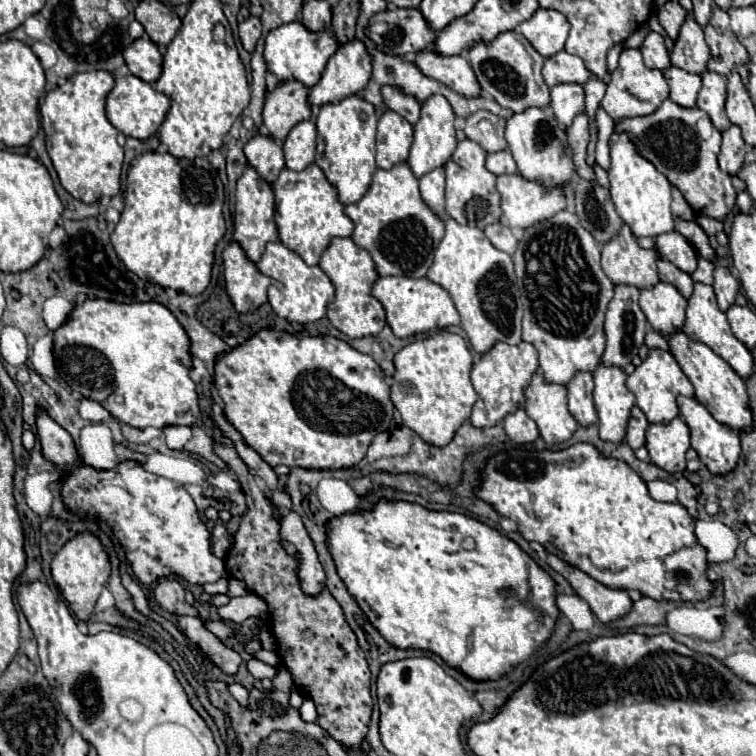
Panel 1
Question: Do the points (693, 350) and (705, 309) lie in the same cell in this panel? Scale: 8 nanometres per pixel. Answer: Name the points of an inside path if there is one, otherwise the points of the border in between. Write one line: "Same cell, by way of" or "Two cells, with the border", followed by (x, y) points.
Two cells, with the border (682, 329), (682, 332), (685, 332), (688, 336), (692, 336), (692, 338), (696, 338), (696, 340), (712, 348), (741, 377)

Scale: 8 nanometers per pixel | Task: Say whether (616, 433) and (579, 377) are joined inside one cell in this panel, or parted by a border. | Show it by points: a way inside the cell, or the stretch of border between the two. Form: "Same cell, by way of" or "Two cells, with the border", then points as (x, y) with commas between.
Two cells, with the border (592, 373), (594, 381), (593, 399), (595, 409), (598, 413), (599, 418), (599, 422), (597, 424)

